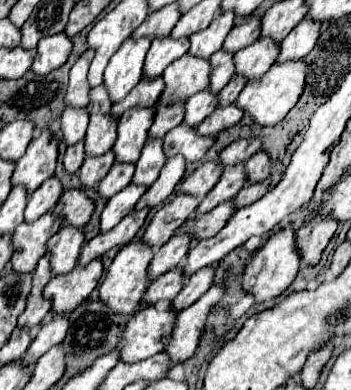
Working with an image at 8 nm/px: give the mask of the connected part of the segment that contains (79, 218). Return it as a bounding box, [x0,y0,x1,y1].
[53,188,95,228]

